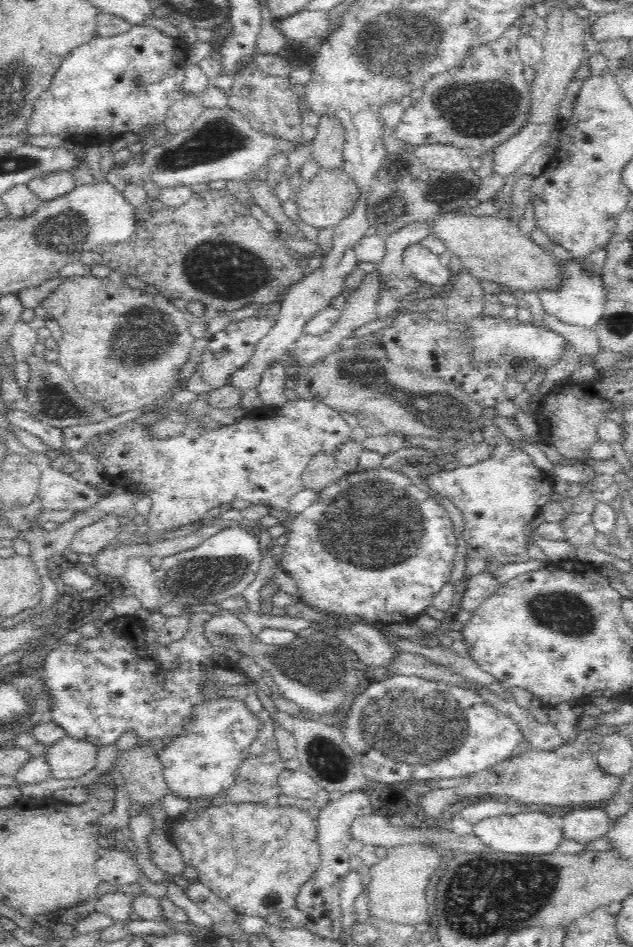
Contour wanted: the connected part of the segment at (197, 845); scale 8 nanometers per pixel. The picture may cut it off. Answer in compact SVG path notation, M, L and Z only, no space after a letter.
M248 803L211 805L196 811L188 808L172 823L171 838L186 864L193 865L199 871L200 882L211 888L240 915L264 919L270 914L284 913L296 905L300 889L312 878L321 861L316 824L307 811L298 807Z

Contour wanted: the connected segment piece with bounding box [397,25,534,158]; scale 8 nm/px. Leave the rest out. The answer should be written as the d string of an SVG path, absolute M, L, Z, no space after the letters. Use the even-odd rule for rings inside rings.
M512 25L495 41L479 46L472 53L472 58L460 66L460 70L452 70L452 74L443 74L444 78L436 78L436 82L426 86L423 95L414 105L403 110L403 117L398 126L398 140L418 145L454 144L455 148L464 148L466 154L482 158L490 154L494 146L499 146L515 136L531 122L531 104L534 100L531 86L524 78L523 58L519 53L520 28Z

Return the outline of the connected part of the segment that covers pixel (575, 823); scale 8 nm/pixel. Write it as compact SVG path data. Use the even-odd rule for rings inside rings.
M573 806L569 813L559 820L565 838L572 838L580 843L594 842L602 838L613 825L607 808L581 809Z

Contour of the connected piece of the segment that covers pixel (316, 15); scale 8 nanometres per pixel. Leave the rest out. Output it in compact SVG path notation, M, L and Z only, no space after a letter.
M308 9L277 21L277 27L291 42L309 39L319 41L332 28L328 13Z

